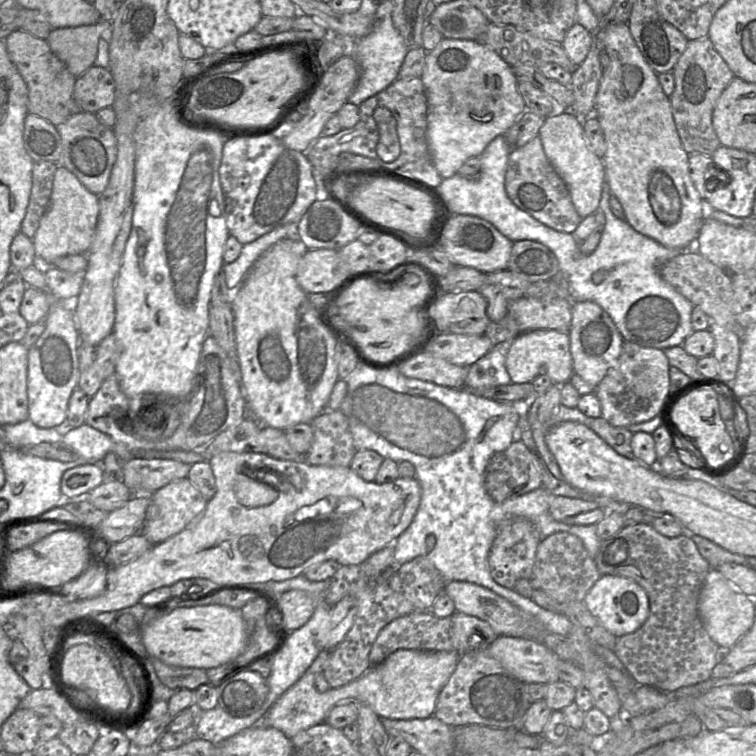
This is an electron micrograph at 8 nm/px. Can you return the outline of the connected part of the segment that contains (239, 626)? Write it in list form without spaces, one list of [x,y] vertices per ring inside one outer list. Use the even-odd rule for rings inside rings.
[[[223,605],[180,607],[142,627],[142,642],[151,658],[169,666],[211,669],[234,660],[247,643],[241,610]]]

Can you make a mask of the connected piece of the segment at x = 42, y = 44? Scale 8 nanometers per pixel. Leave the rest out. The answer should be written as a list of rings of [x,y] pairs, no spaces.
[[[17,29],[5,38],[9,58],[21,74],[28,90],[28,112],[58,126],[70,117],[70,100],[76,77],[51,50],[46,39]]]

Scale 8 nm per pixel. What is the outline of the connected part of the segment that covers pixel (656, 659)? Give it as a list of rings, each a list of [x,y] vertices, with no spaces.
[[[651,524],[625,526],[614,536],[602,541],[594,557],[601,575],[629,578],[646,591],[650,612],[645,623],[636,631],[618,637],[614,653],[624,669],[639,686],[649,686],[666,693],[694,685],[711,677],[717,664],[718,645],[707,633],[698,612],[698,597],[706,575],[711,569],[695,543],[687,536],[669,538],[658,533]]]

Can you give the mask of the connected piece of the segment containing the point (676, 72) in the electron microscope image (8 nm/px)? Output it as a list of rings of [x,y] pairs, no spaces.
[[[708,37],[688,41],[672,73],[675,87],[669,100],[683,148],[688,154],[711,157],[721,145],[712,124],[713,110],[720,95],[734,78],[734,74]]]

